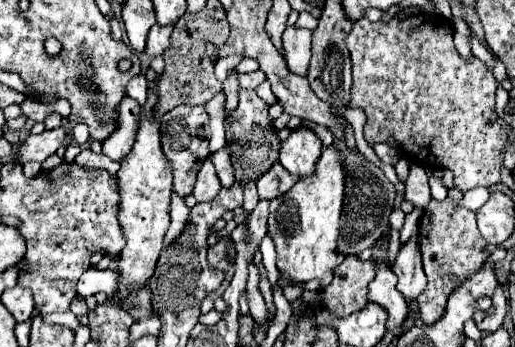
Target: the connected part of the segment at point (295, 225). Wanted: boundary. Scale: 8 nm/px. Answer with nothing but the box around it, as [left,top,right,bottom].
[267,145,345,287]

